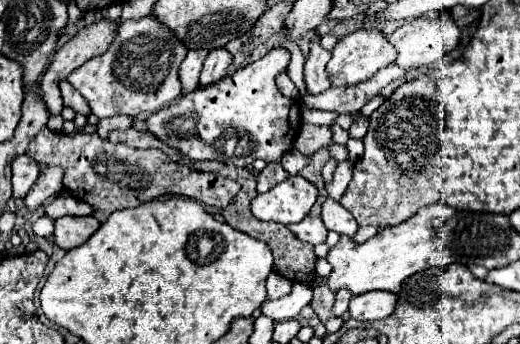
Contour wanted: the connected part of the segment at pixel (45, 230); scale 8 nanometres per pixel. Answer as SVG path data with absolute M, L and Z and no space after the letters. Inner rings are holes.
M44 214L33 223L32 230L36 236L50 236L54 232L54 220Z

